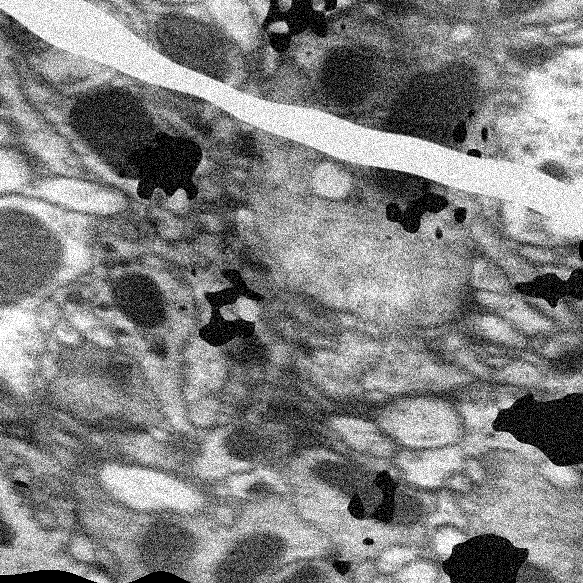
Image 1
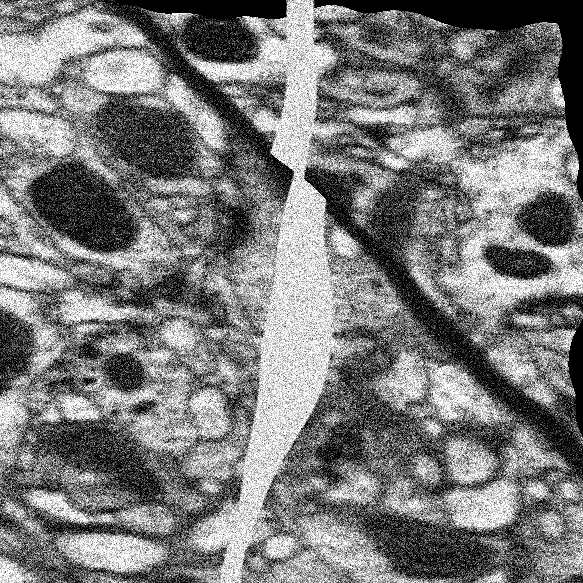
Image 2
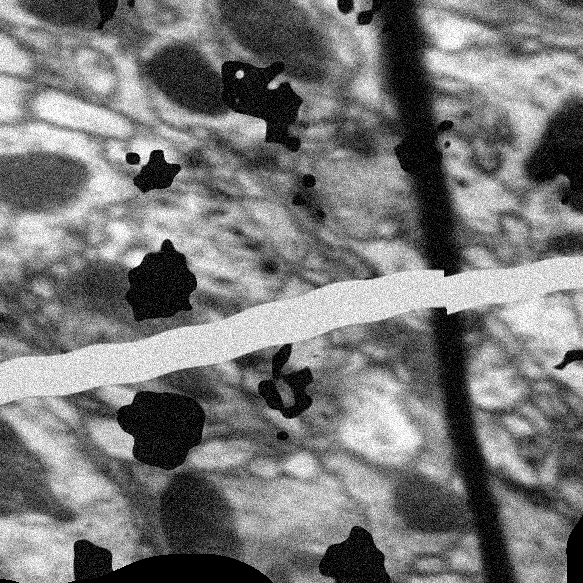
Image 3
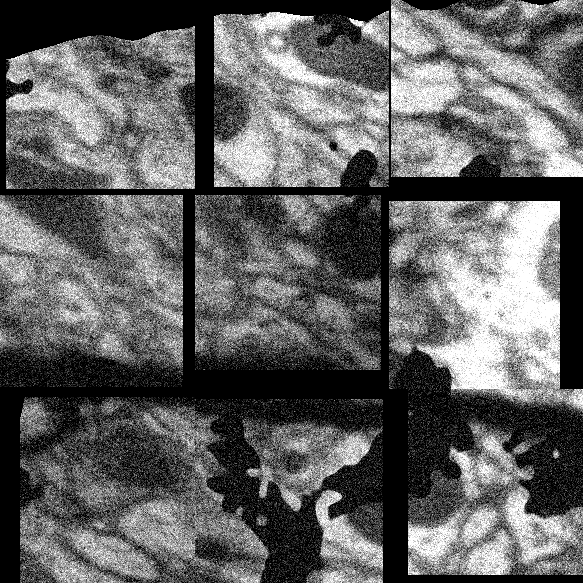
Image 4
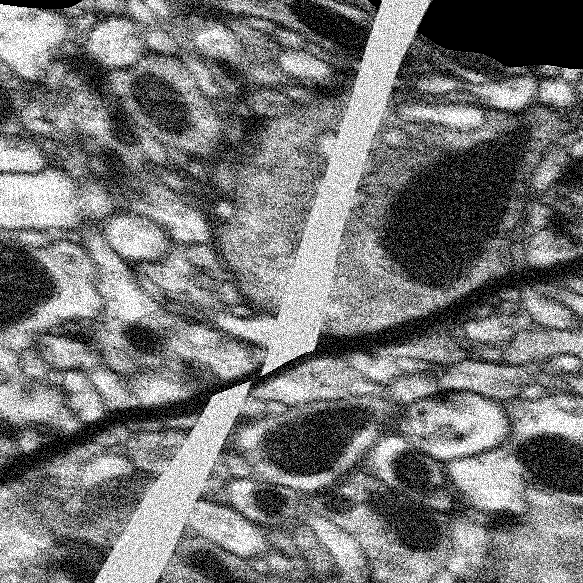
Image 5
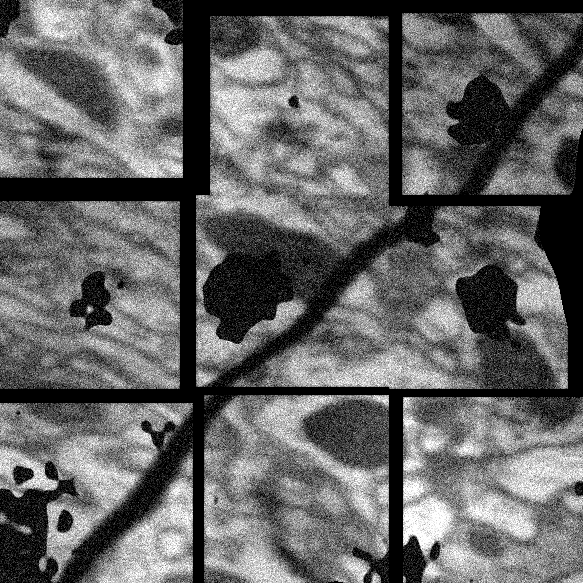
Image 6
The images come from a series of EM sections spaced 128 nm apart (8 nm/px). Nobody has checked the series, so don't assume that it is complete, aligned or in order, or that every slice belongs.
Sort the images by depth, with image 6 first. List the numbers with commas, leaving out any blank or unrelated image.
6, 4, 3, 2, 1, 5

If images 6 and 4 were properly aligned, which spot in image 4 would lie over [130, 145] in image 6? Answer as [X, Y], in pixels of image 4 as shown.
[135, 292]

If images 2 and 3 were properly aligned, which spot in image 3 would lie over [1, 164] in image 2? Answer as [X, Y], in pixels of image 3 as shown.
[121, 24]

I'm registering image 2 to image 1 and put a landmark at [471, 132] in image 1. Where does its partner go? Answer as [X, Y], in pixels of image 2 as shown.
[430, 232]

